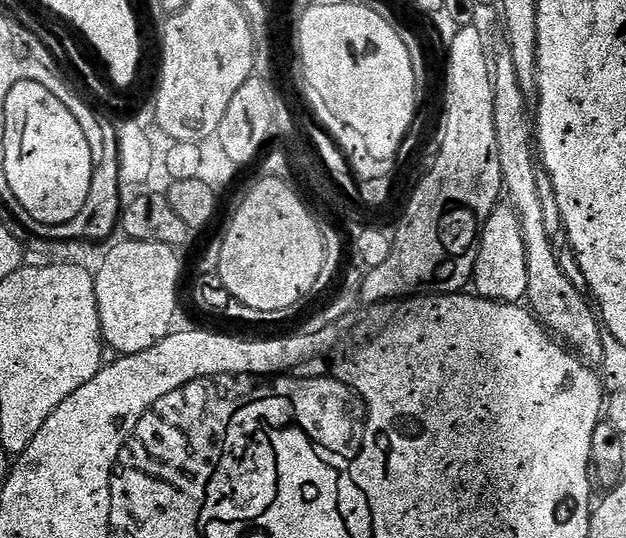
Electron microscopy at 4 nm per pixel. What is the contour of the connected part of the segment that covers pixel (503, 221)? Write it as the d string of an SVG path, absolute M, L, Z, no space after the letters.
M497 206L484 224L470 284L475 295L496 304L520 304L525 299L526 246L522 238L522 222L511 206Z

